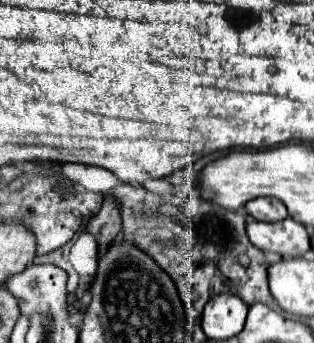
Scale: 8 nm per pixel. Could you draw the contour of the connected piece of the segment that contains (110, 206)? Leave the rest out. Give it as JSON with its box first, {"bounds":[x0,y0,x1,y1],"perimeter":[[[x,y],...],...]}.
{"bounds":[88,196,122,246],"perimeter":[[[104,196],[104,204],[100,212],[88,222],[88,230],[96,236],[100,246],[108,246],[116,238],[116,234],[122,230],[118,200],[112,200],[112,196]]]}

